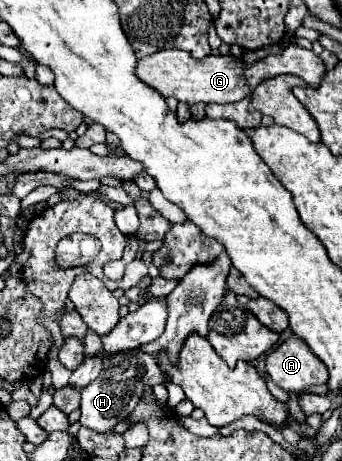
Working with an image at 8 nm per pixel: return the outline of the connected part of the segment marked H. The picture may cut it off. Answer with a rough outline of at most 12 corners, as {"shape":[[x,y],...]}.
{"shape":[[140,350],[104,360],[82,390],[80,424],[112,430],[164,382]]}

